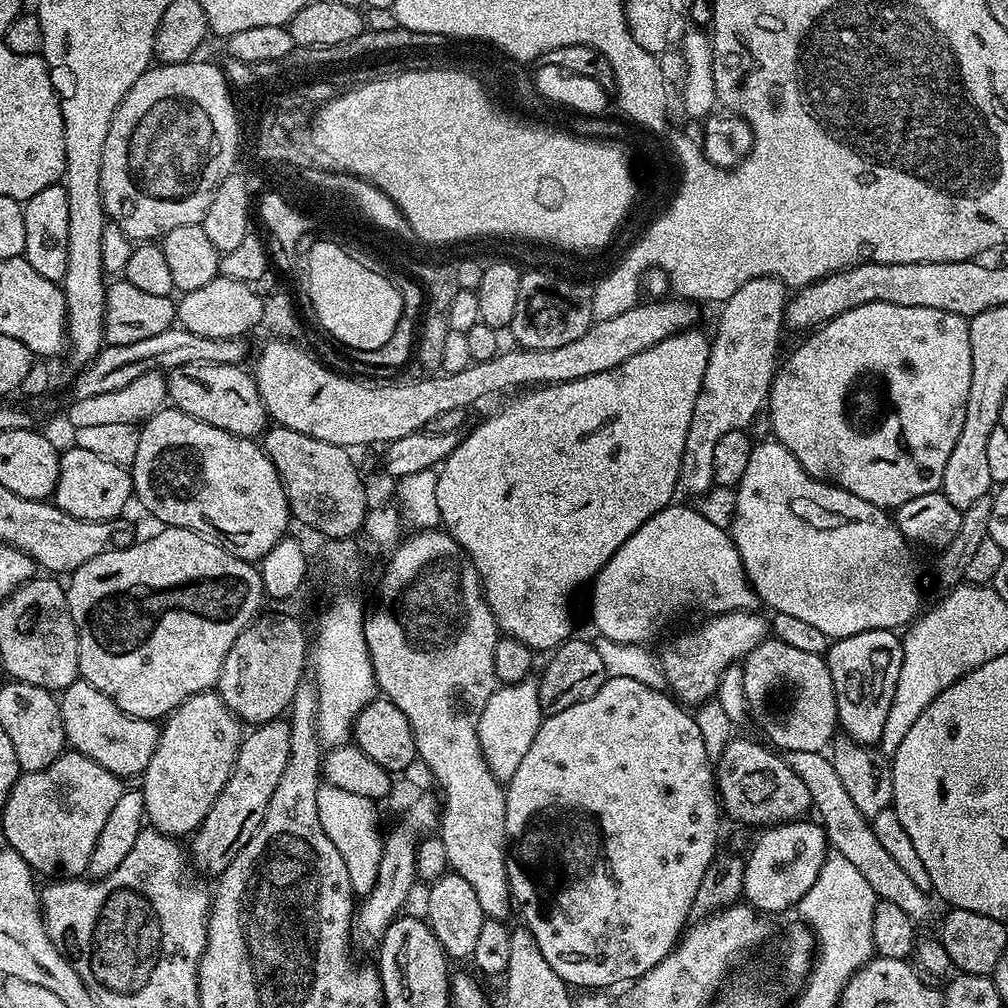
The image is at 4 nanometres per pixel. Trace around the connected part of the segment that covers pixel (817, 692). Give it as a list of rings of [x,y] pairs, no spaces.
[[[766,638],[747,656],[742,667],[751,723],[764,731],[763,739],[769,745],[784,752],[821,753],[831,745],[838,732],[836,695],[824,656],[806,654],[786,646],[786,642]]]

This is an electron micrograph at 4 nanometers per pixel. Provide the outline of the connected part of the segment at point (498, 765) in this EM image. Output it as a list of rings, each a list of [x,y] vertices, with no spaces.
[[[535,679],[505,684],[490,694],[490,702],[486,702],[482,718],[478,718],[478,738],[482,754],[497,780],[507,782],[514,778],[514,770],[518,770],[522,758],[526,758],[534,734],[538,734],[541,719],[540,685]]]

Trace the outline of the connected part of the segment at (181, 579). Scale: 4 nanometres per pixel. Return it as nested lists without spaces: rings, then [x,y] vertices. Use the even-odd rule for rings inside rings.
[[[167,526],[159,530],[161,532],[154,533],[149,540],[144,540],[141,544],[133,542],[126,548],[113,548],[110,552],[98,554],[98,558],[90,558],[90,562],[82,562],[82,566],[78,566],[78,570],[71,573],[69,580],[72,581],[67,581],[66,584],[70,614],[74,618],[74,626],[78,634],[78,658],[82,679],[90,682],[90,686],[102,690],[102,694],[109,696],[126,714],[155,721],[167,717],[181,702],[189,700],[194,694],[217,687],[222,662],[226,662],[226,654],[230,646],[234,646],[234,638],[238,638],[238,634],[242,634],[244,627],[251,620],[256,619],[261,611],[260,603],[266,600],[264,583],[255,563],[239,560],[215,540],[210,540],[194,530]]]

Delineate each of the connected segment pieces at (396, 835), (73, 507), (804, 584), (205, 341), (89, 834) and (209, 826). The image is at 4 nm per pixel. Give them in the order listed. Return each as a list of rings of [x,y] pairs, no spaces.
[[[420,794],[416,801],[404,812],[404,817],[400,820],[400,825],[384,836],[384,849],[382,858],[378,864],[378,878],[374,886],[368,891],[368,895],[359,901],[358,911],[354,916],[354,924],[364,936],[369,936],[373,942],[379,941],[384,935],[384,931],[392,925],[393,920],[401,915],[404,903],[408,900],[408,895],[412,892],[412,887],[418,884],[416,874],[416,848],[420,841],[429,835],[437,827],[438,817],[442,811],[437,797],[432,794]]]
[[[68,446],[60,452],[54,503],[75,520],[115,520],[133,496],[132,474],[127,467],[75,446]]]
[[[767,438],[761,442],[753,443],[750,462],[746,466],[746,474],[742,474],[739,484],[734,491],[736,494],[736,509],[730,527],[730,535],[736,544],[738,554],[742,558],[742,566],[748,580],[752,583],[752,588],[756,591],[757,597],[769,604],[772,612],[782,614],[795,614],[805,622],[810,622],[813,626],[818,626],[822,634],[829,638],[839,638],[850,634],[862,634],[866,630],[875,628],[890,628],[893,630],[903,629],[909,625],[921,611],[920,608],[920,584],[916,581],[916,560],[912,557],[913,545],[898,530],[895,519],[885,509],[874,506],[854,494],[850,494],[845,488],[838,488],[826,480],[816,480],[807,472],[775,438]]]
[[[173,326],[154,334],[154,338],[142,338],[142,342],[130,342],[130,346],[108,344],[100,353],[79,369],[76,381],[72,384],[72,396],[75,399],[92,398],[96,394],[105,394],[120,390],[130,382],[147,372],[181,368],[187,364],[239,364],[245,363],[248,356],[249,341],[243,336],[234,338],[202,338],[190,334],[190,330]]]
[[[75,750],[65,751],[46,770],[37,772],[25,772],[17,778],[10,790],[8,800],[2,806],[4,812],[4,824],[2,831],[22,854],[22,858],[33,873],[45,872],[48,878],[80,878],[87,873],[90,854],[94,854],[94,842],[98,842],[98,834],[102,834],[102,826],[106,822],[106,814],[114,810],[118,798],[126,791],[121,777],[115,776],[110,770],[98,766],[90,758]]]
[[[281,718],[265,724],[257,724],[249,732],[252,733],[249,736],[247,733],[240,741],[240,749],[236,755],[232,773],[226,786],[222,786],[222,794],[218,794],[218,798],[214,798],[214,806],[210,806],[206,818],[190,836],[190,841],[192,840],[191,863],[195,867],[197,864],[202,871],[209,872],[212,878],[219,877],[220,873],[226,870],[226,866],[230,866],[230,862],[234,862],[234,858],[240,853],[242,846],[246,846],[246,842],[250,842],[250,838],[254,838],[258,826],[262,826],[264,815],[270,806],[270,798],[273,796],[275,788],[278,787],[278,781],[281,780],[283,771],[286,770],[286,761],[290,759],[291,730],[287,719]]]

